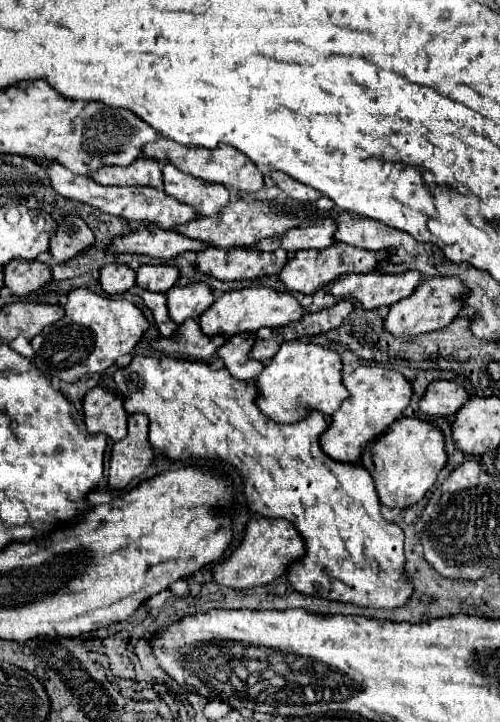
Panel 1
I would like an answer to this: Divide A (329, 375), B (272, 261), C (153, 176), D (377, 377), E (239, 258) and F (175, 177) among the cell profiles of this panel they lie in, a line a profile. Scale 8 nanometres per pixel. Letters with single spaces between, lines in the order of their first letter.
A
B E
C
D
F

